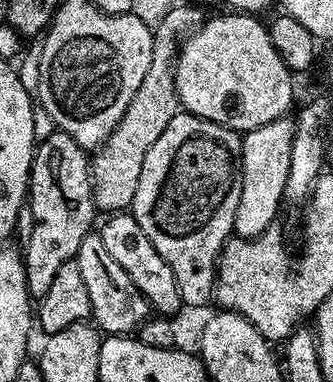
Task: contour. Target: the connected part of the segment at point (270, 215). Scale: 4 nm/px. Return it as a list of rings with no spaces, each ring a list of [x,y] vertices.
[[[281,115],[275,120],[246,131],[241,141],[241,188],[239,207],[236,209],[234,233],[241,238],[256,238],[263,231],[272,227],[272,222],[279,210],[280,202],[284,201],[288,173],[291,166],[291,144],[294,140],[296,123],[288,116]]]

